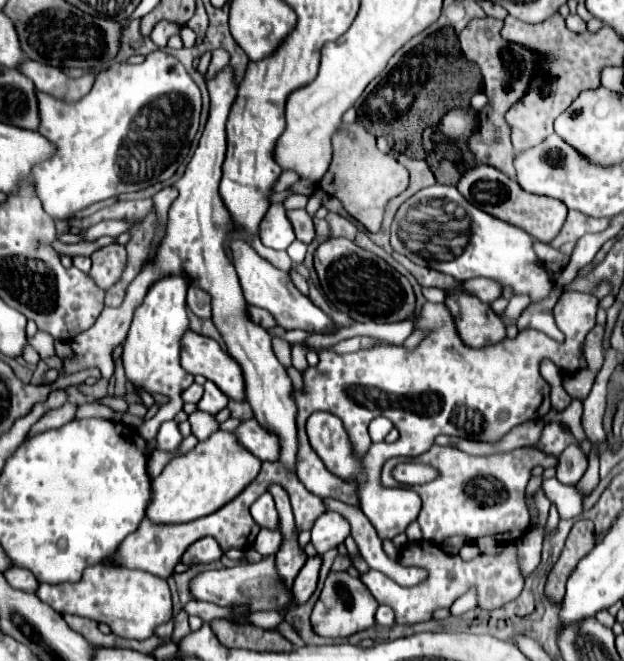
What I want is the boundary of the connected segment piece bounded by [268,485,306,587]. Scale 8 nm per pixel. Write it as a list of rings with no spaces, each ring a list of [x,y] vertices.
[[[272,485],[268,491],[272,493],[272,497],[276,501],[276,509],[280,513],[282,545],[280,545],[280,551],[276,553],[276,567],[278,567],[278,573],[282,575],[286,587],[290,587],[292,581],[296,579],[298,571],[306,563],[306,553],[298,545],[298,533],[296,533],[296,525],[294,525],[294,515],[292,515],[288,493],[280,485]]]

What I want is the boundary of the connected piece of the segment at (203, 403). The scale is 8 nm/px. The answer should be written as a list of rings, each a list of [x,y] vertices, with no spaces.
[[[206,381],[204,389],[206,389],[204,391],[204,397],[198,403],[198,409],[200,411],[206,411],[206,413],[214,413],[216,415],[220,409],[224,409],[228,405],[228,397],[212,381]]]

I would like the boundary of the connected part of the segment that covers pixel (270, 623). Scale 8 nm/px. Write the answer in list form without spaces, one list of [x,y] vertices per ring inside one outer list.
[[[258,611],[250,614],[247,621],[264,629],[275,629],[284,621],[284,615],[277,611]]]

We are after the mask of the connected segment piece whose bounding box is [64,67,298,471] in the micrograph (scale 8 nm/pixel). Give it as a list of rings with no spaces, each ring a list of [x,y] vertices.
[[[222,69],[216,79],[208,81],[208,91],[212,99],[210,107],[210,117],[204,127],[204,133],[200,137],[200,143],[196,147],[196,153],[192,155],[186,173],[180,181],[174,183],[174,187],[180,191],[178,199],[172,203],[168,211],[168,221],[166,221],[166,233],[162,241],[156,247],[154,259],[150,259],[140,275],[128,285],[126,297],[120,307],[104,307],[96,323],[86,331],[74,337],[70,347],[74,349],[76,357],[70,361],[64,361],[64,369],[68,373],[76,373],[86,367],[98,367],[106,379],[112,377],[114,373],[114,363],[112,363],[112,349],[126,339],[126,333],[132,323],[134,311],[140,307],[146,291],[150,285],[160,281],[162,277],[170,275],[186,275],[196,287],[206,291],[210,295],[210,305],[212,305],[212,321],[216,329],[220,331],[228,355],[238,361],[242,375],[244,375],[244,385],[246,385],[246,401],[252,405],[254,415],[258,423],[276,433],[280,437],[280,447],[282,455],[280,461],[294,471],[296,463],[296,451],[298,451],[298,437],[296,437],[296,405],[292,401],[292,381],[286,375],[284,365],[276,359],[272,351],[272,339],[270,333],[254,323],[248,315],[248,303],[242,295],[238,275],[234,271],[232,261],[226,255],[224,243],[226,239],[232,237],[236,225],[218,193],[220,177],[222,177],[222,163],[226,157],[226,117],[230,113],[230,105],[234,103],[236,97],[236,85],[230,85],[226,81],[226,73],[230,69]]]

